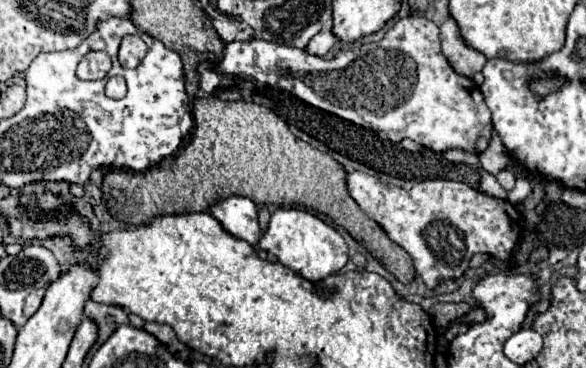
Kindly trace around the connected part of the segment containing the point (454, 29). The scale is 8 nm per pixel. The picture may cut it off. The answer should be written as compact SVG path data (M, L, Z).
M448 16L444 20L444 24L440 26L440 40L442 40L442 52L444 52L446 60L458 74L472 78L476 72L480 72L484 68L488 58L482 52L470 48L462 40L460 28L452 16Z

